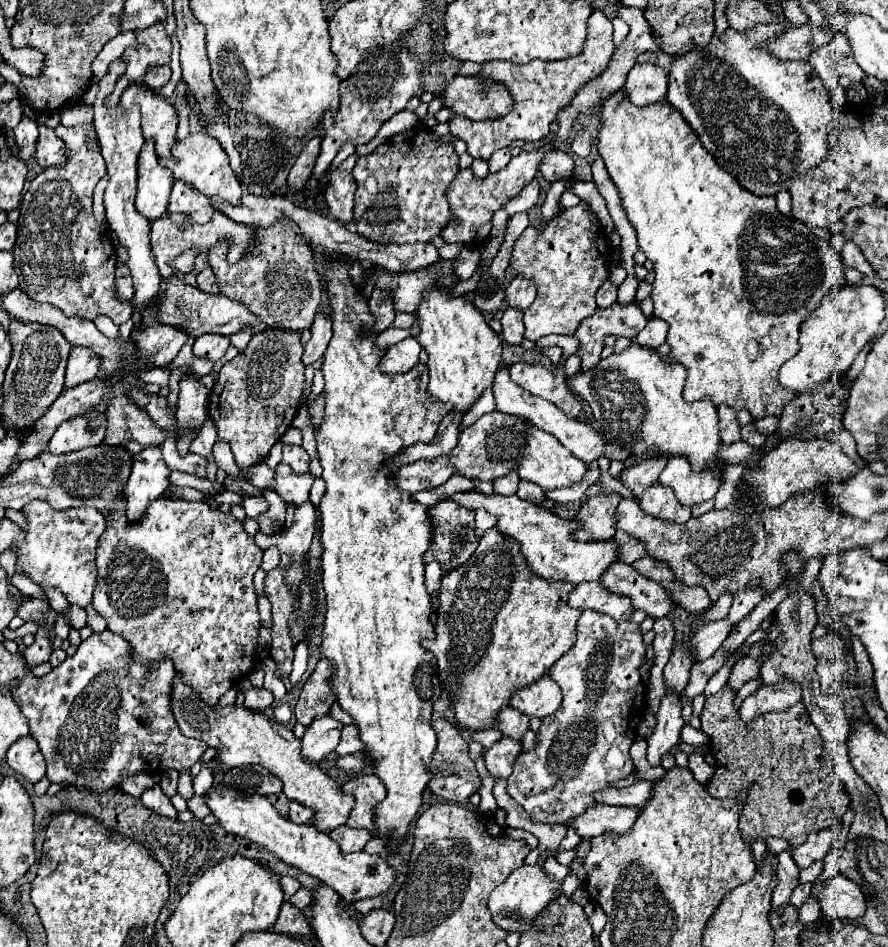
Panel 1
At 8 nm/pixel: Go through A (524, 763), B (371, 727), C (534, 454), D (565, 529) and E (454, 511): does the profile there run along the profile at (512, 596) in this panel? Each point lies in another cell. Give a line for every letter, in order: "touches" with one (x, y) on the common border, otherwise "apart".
A: touches (571, 647)
B: touches (435, 660)
C: apart
D: touches (526, 562)
E: touches (466, 560)

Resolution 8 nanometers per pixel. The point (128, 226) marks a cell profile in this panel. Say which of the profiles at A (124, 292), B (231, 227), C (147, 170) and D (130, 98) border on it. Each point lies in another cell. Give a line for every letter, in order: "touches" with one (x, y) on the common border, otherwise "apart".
A: touches (131, 280)
B: touches (154, 254)
C: touches (136, 186)
D: touches (139, 117)

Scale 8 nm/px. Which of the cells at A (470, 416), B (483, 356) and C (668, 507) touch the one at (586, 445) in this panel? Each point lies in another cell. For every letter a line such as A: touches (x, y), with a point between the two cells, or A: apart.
A: touches (494, 398)
B: touches (495, 373)
C: apart

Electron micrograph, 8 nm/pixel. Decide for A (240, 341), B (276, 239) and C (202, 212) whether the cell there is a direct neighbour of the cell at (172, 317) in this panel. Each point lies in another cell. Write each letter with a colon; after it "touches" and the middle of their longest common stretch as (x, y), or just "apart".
A: touches (241, 329)
B: touches (244, 305)
C: apart

